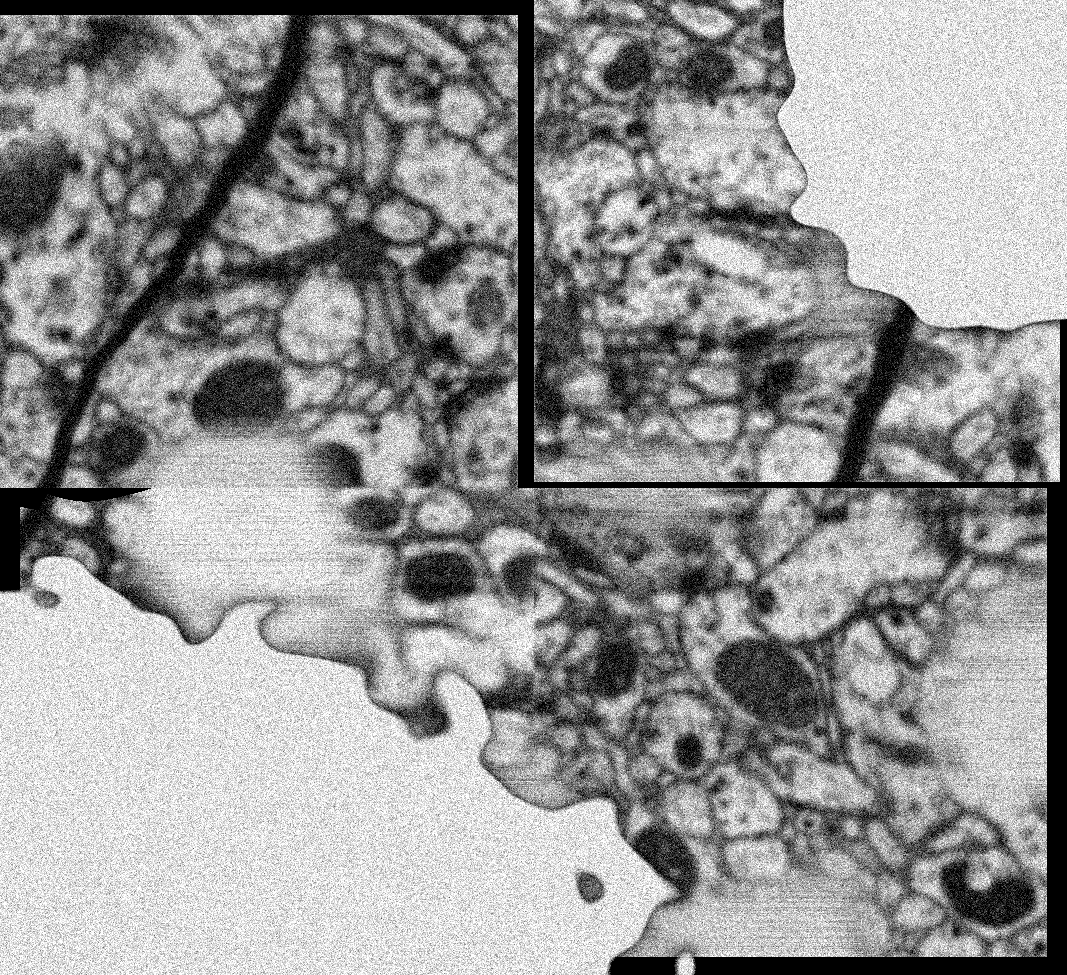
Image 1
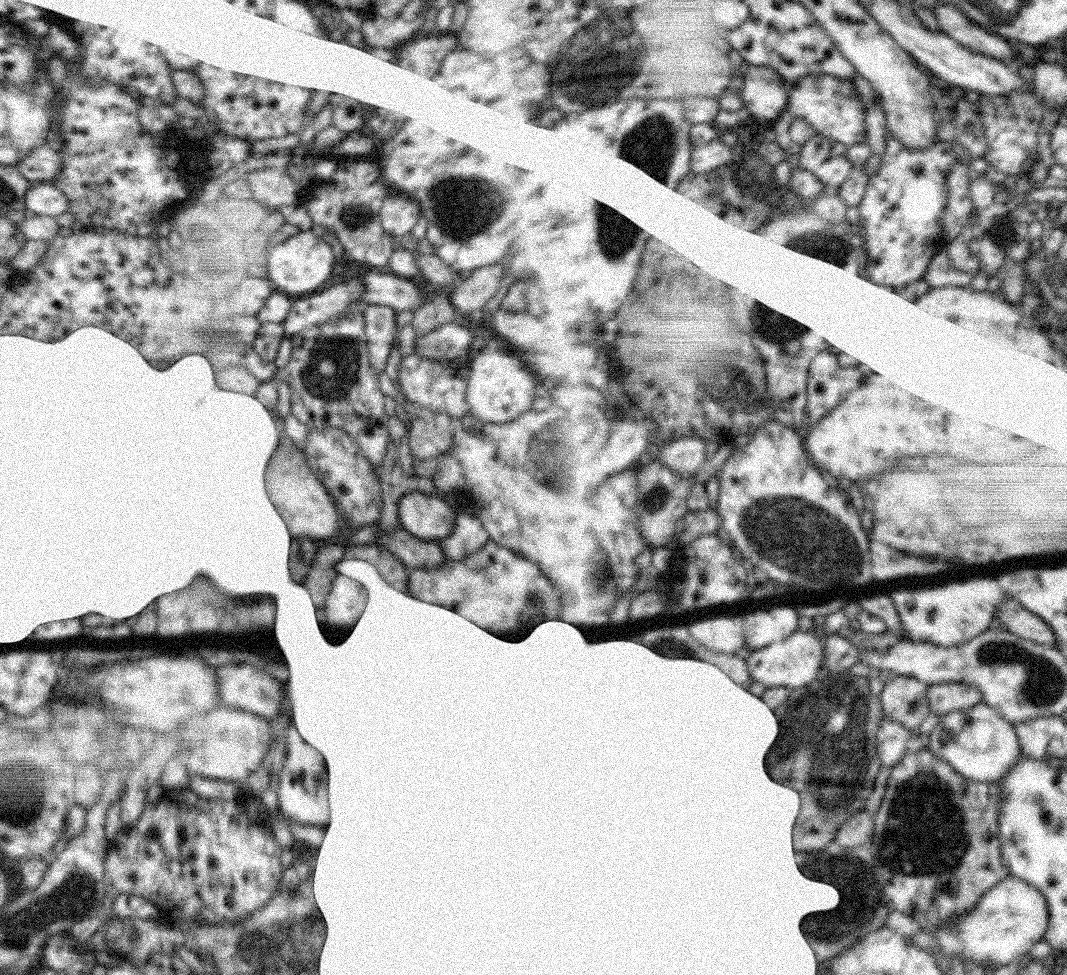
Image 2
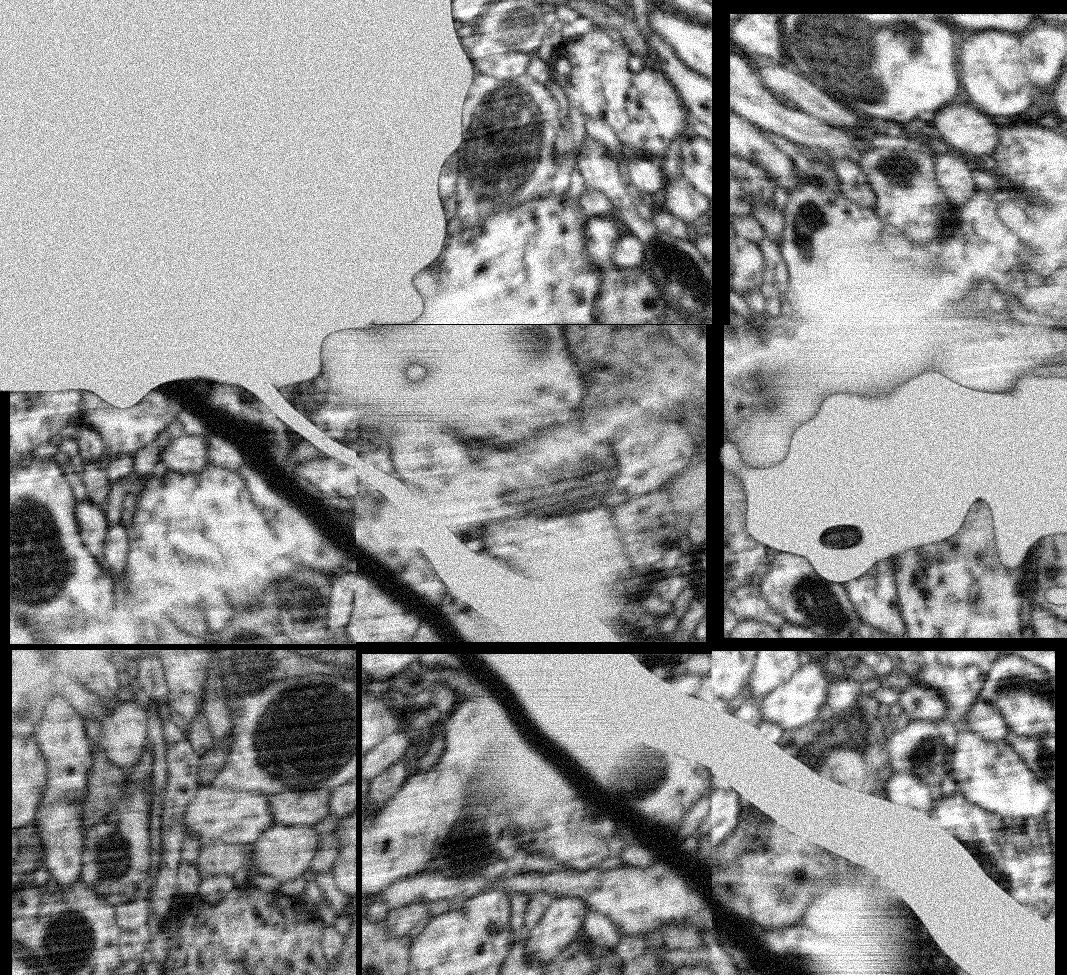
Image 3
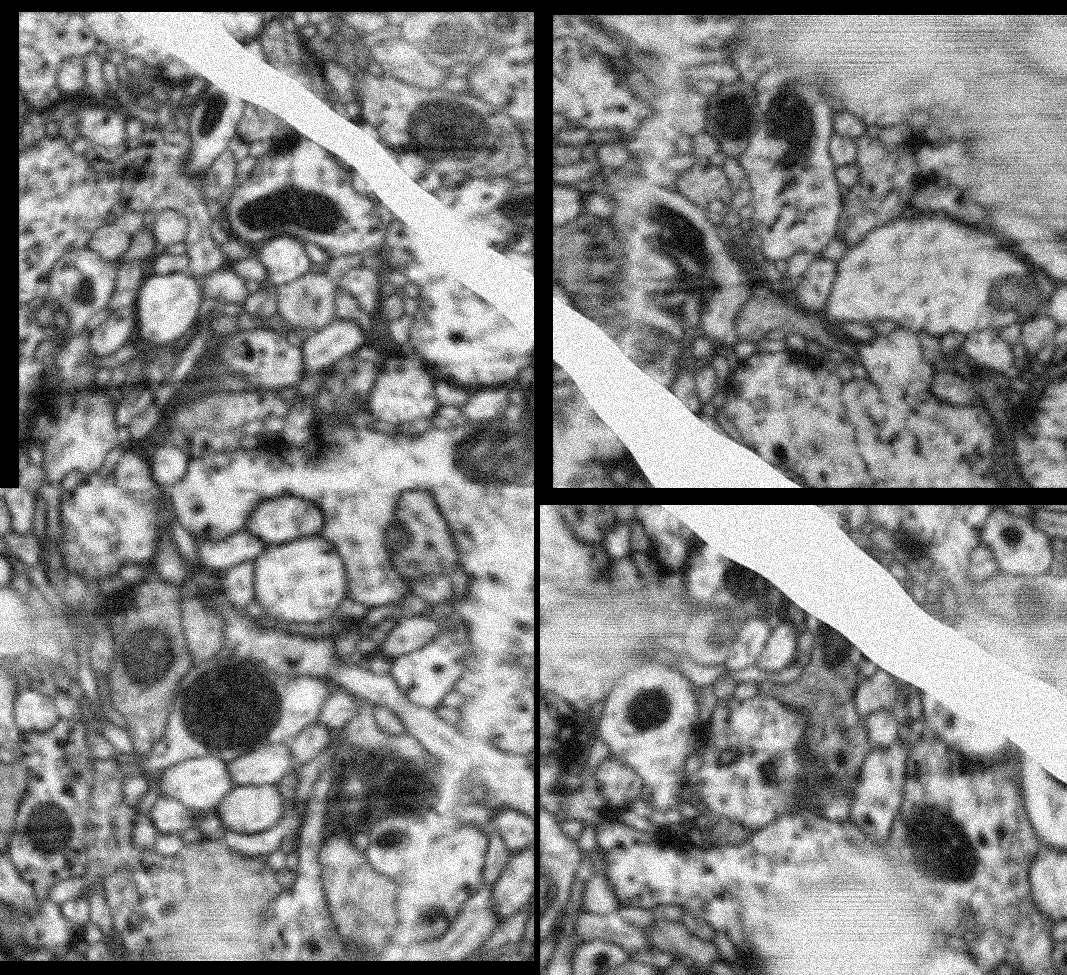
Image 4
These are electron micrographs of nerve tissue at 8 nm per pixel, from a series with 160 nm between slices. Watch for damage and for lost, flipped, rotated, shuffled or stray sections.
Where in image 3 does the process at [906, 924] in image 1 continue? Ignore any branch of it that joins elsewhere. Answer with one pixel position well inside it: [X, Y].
[986, 720]

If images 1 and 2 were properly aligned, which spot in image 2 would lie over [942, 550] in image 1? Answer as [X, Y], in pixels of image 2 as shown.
[989, 439]

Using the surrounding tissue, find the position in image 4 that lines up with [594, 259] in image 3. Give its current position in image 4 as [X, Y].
[562, 221]

